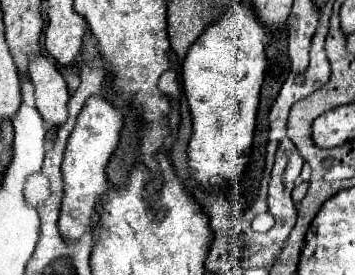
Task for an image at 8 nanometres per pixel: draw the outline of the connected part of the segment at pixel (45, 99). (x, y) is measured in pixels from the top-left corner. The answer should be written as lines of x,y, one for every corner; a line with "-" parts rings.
33,56
29,62
29,76
35,86
35,108
51,128
59,128
67,122
69,92
55,62
45,56

